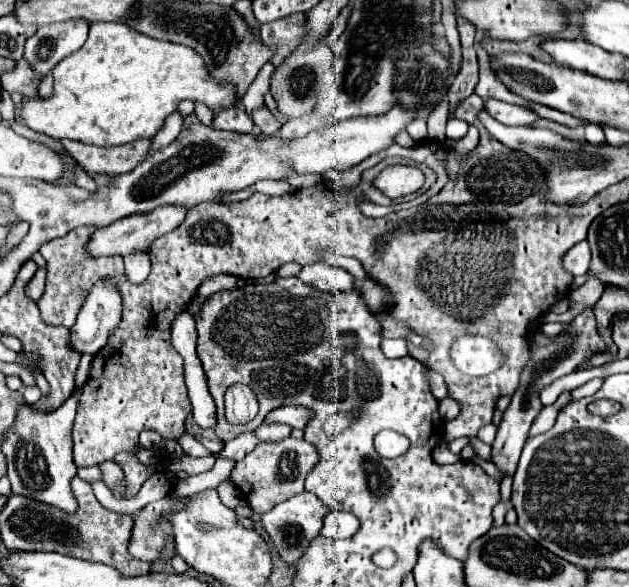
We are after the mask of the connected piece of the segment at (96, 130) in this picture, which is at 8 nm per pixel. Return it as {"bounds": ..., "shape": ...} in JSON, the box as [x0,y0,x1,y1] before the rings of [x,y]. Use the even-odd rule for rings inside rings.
{"bounds":[20,22,236,146],"shape":[[[96,22],[89,27],[86,44],[54,68],[52,96],[42,100],[24,100],[20,108],[20,118],[30,130],[58,140],[66,138],[94,146],[122,146],[138,138],[154,138],[154,134],[162,128],[166,116],[170,116],[186,98],[194,102],[204,102],[212,110],[222,110],[236,104],[234,88],[230,84],[216,84],[216,80],[212,80],[212,76],[208,74],[200,54],[192,52],[192,48],[174,42],[154,40],[123,23]]]}

